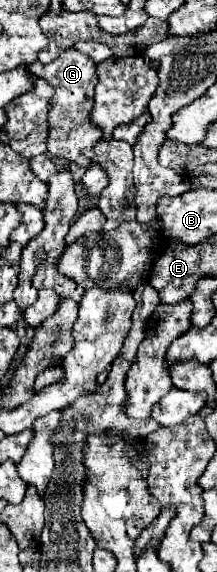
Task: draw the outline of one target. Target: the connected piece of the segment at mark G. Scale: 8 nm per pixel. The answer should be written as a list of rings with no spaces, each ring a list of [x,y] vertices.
[[[70,49],[48,65],[42,65],[40,61],[36,61],[28,69],[32,71],[32,75],[46,79],[56,89],[54,97],[50,99],[50,109],[48,109],[48,123],[50,123],[48,151],[50,151],[50,155],[68,159],[82,167],[88,167],[92,161],[90,161],[90,157],[84,155],[80,145],[92,147],[102,139],[102,131],[96,131],[88,119],[90,107],[94,105],[94,87],[98,83],[96,63],[88,55],[84,55],[76,49]]]

